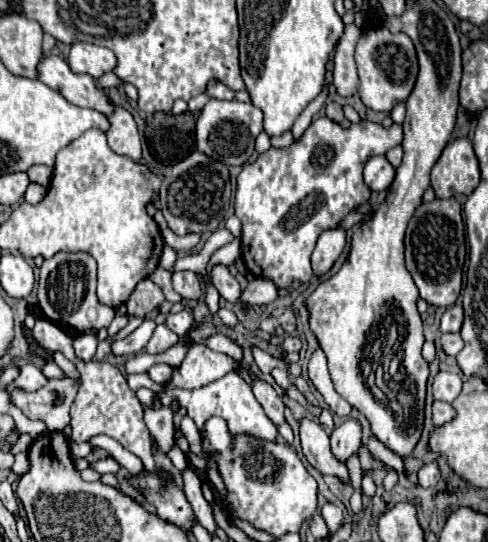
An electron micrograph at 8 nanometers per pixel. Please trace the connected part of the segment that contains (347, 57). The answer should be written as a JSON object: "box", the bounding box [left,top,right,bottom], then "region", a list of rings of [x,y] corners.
{"box":[334,24,360,98],"region":[[[356,24],[346,26],[340,42],[338,42],[338,50],[336,50],[336,58],[334,58],[334,86],[338,90],[340,96],[348,98],[354,96],[358,92],[358,74],[356,74],[356,64],[354,64],[354,46],[356,46],[356,38],[360,38],[360,28]]]}

